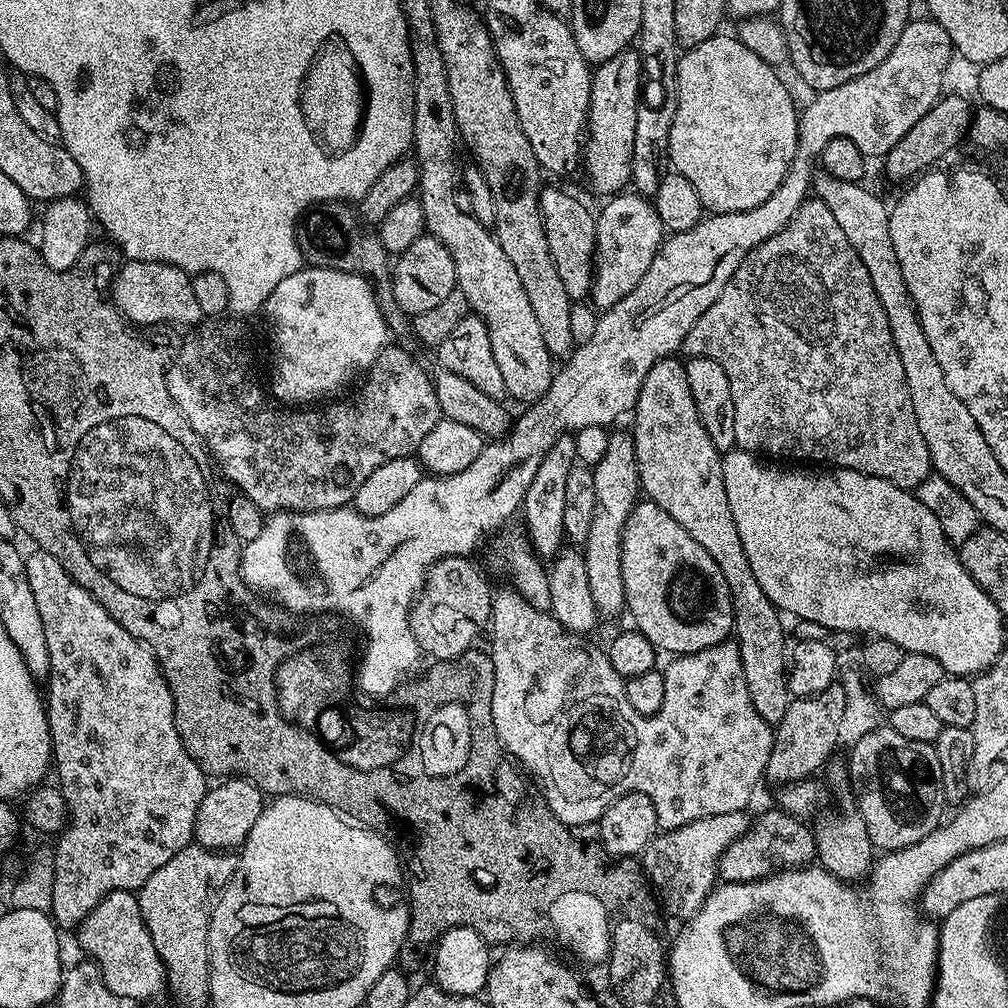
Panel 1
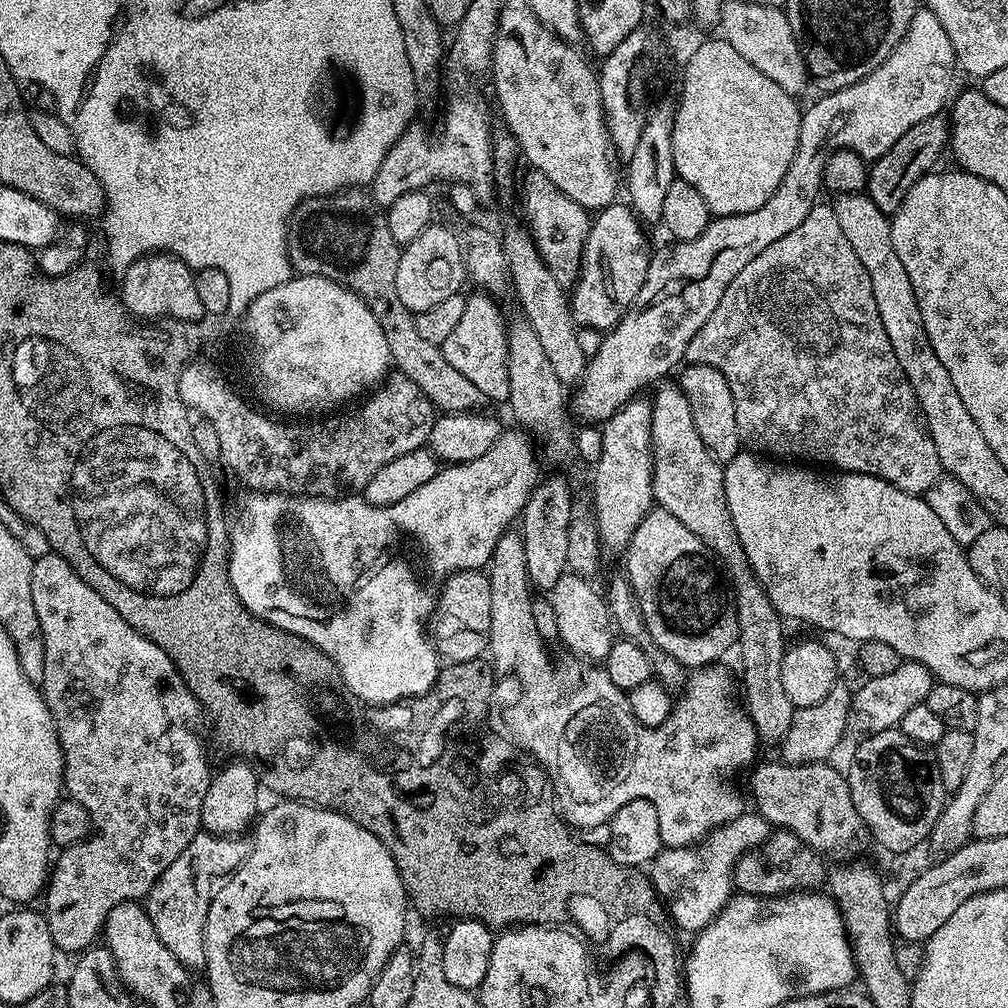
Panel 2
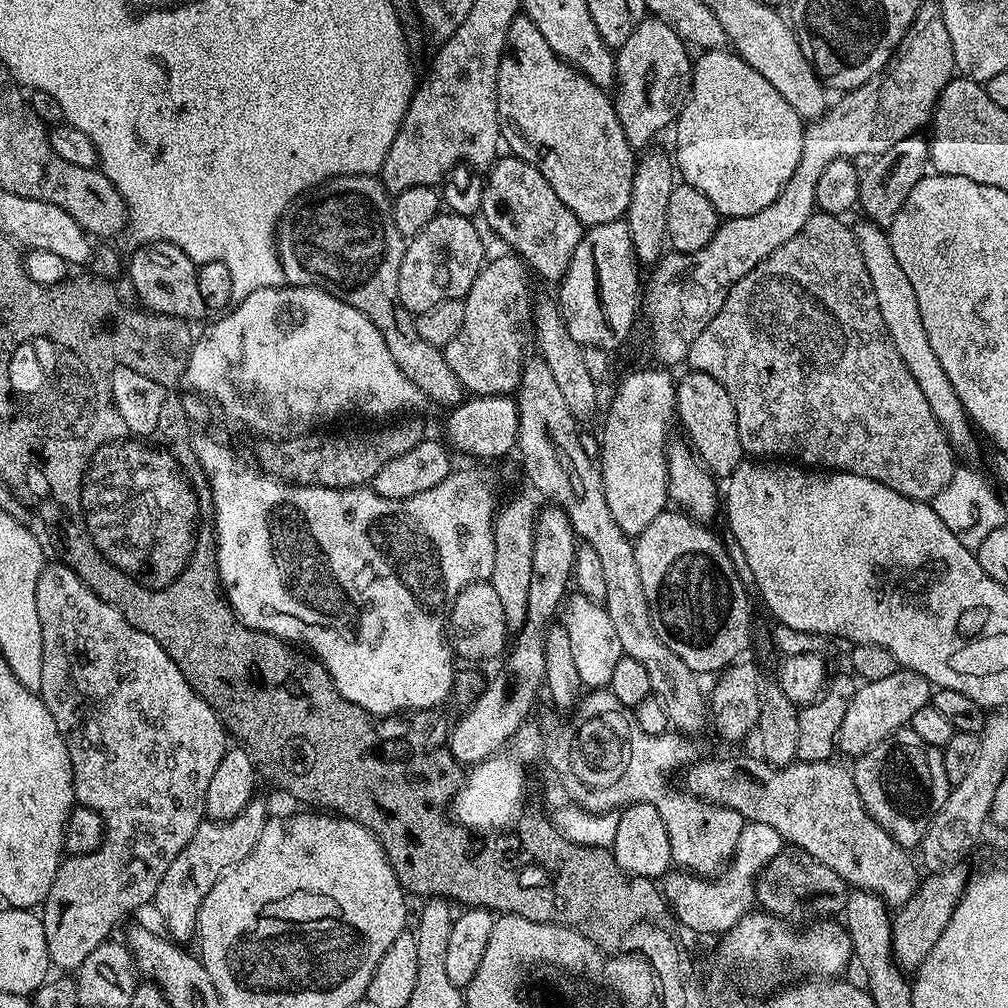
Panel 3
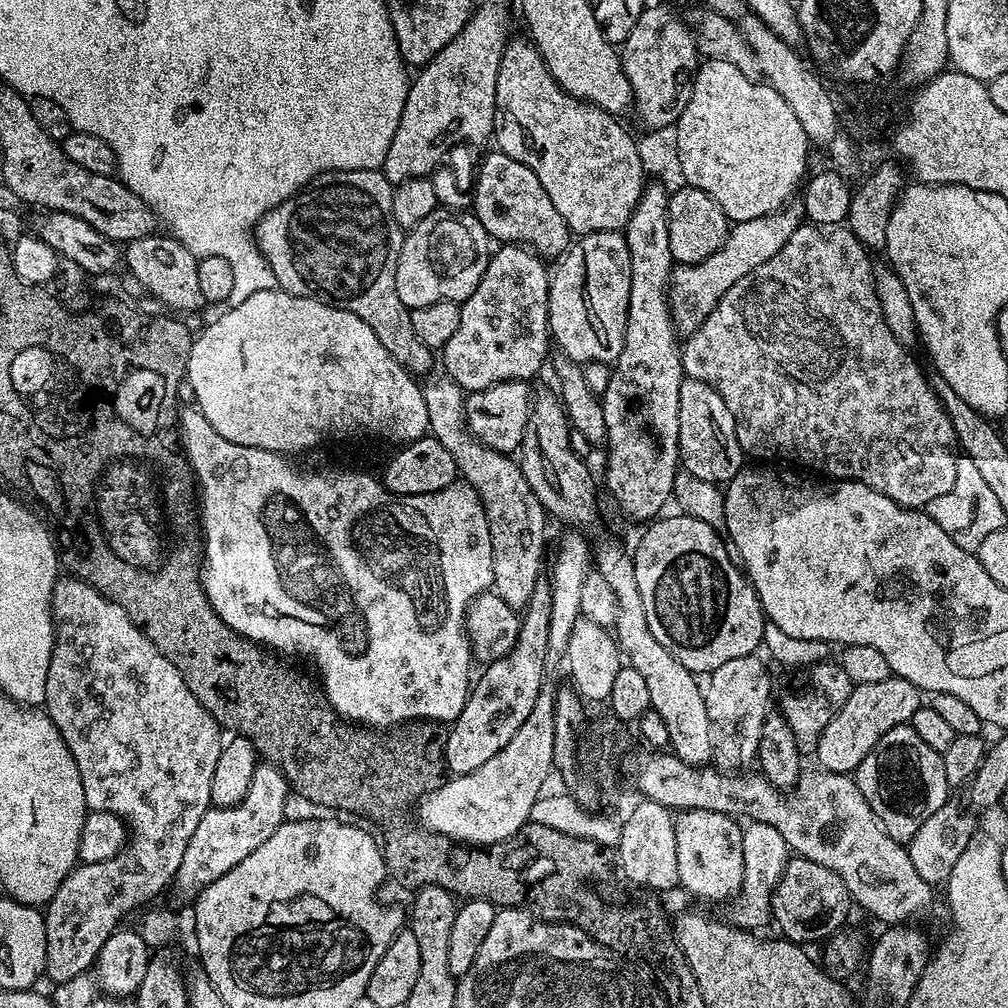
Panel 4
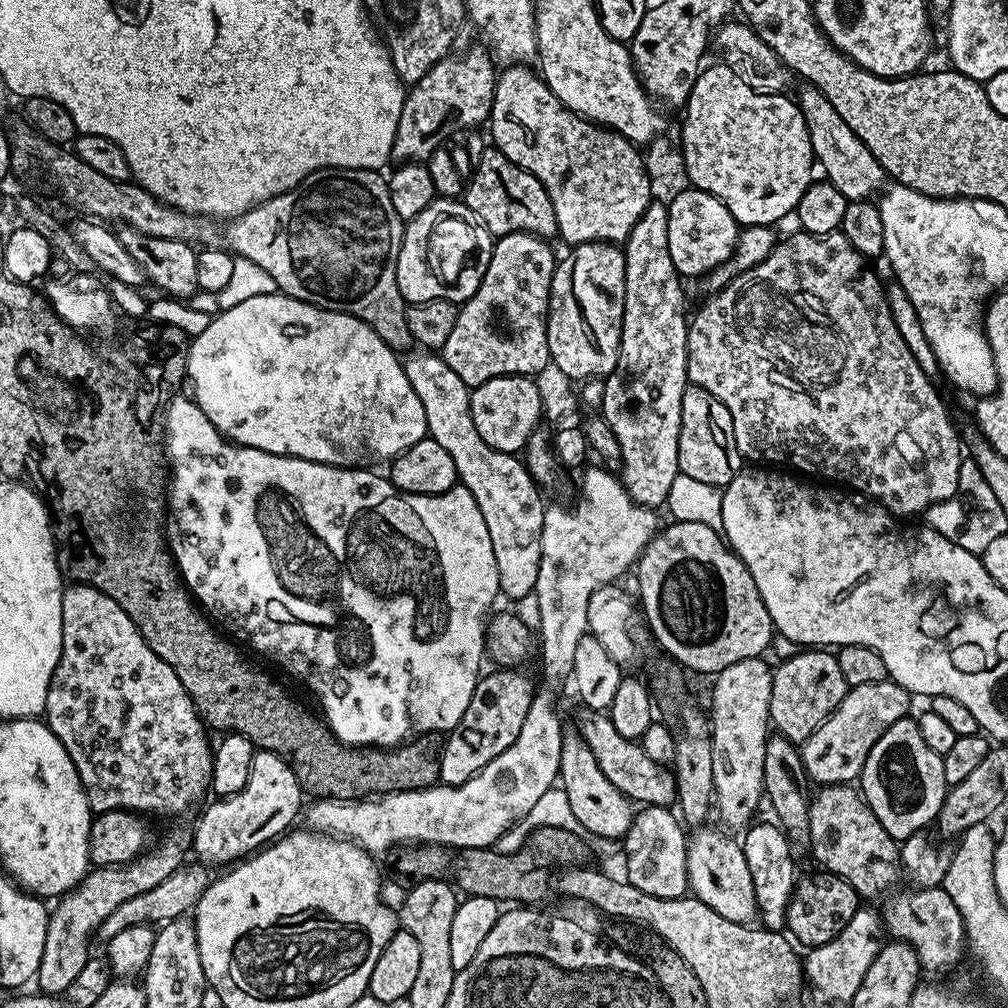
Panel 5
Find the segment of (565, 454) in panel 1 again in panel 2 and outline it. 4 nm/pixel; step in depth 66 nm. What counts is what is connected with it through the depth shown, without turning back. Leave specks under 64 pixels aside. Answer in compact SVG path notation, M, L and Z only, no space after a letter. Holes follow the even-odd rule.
M562 478L539 481L528 496L527 504L520 515L520 533L526 553L526 568L529 583L535 589L550 592L567 571L567 531L574 511L572 494Z

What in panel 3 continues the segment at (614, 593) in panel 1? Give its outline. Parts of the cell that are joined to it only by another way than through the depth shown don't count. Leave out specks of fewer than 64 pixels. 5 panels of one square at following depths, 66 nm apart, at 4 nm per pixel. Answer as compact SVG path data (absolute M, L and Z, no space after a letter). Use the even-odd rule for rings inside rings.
M651 366L652 368L636 368L633 372L628 372L620 380L620 385L616 388L616 393L612 396L612 405L608 408L608 413L604 416L604 429L598 432L600 441L600 455L598 457L598 467L602 474L602 486L606 492L606 506L610 508L610 518L614 518L614 522L625 532L630 538L635 538L642 534L642 530L646 530L646 526L650 526L650 522L654 522L654 518L658 518L658 514L665 511L666 505L669 503L668 498L668 445L670 435L668 436L668 423L673 423L674 413L676 410L676 380L671 376L669 369L664 366Z

